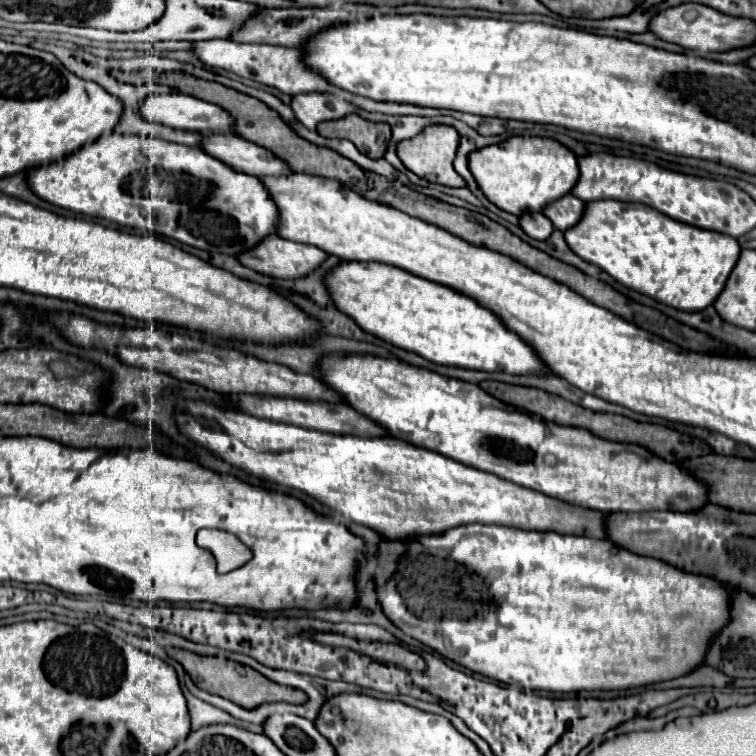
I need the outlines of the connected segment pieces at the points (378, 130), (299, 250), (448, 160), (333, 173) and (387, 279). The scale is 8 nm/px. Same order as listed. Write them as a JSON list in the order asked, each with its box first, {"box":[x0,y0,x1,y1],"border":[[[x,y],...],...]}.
[{"box":[318,114,390,158],"border":[[[348,114],[340,120],[320,122],[318,134],[326,138],[346,138],[366,156],[382,158],[390,140],[390,126],[384,122],[368,122],[358,114]]]},{"box":[236,236,326,278],"border":[[[266,236],[256,248],[236,256],[242,266],[272,278],[302,278],[324,262],[326,254],[310,244],[298,244],[280,236]]]},{"box":[396,124,464,186],"border":[[[430,124],[424,128],[424,132],[416,134],[414,138],[402,140],[396,146],[396,154],[402,160],[402,164],[412,170],[416,176],[428,180],[428,182],[436,182],[442,186],[464,186],[462,176],[452,168],[452,160],[458,148],[458,132],[452,126],[444,126],[444,124]]]},{"box":[160,72,370,194],"border":[[[164,72],[164,74],[160,74],[160,84],[166,84],[166,86],[170,86],[170,88],[182,92],[182,94],[190,94],[190,96],[194,96],[198,100],[204,100],[204,102],[210,102],[210,104],[216,104],[216,106],[224,108],[234,118],[234,132],[236,132],[236,136],[240,136],[244,140],[250,140],[250,142],[254,142],[258,146],[264,146],[276,158],[286,162],[292,172],[308,172],[308,174],[314,174],[314,176],[336,178],[342,184],[346,184],[352,190],[356,190],[358,194],[364,194],[370,188],[368,180],[366,180],[366,174],[364,174],[364,170],[360,170],[360,166],[352,164],[352,160],[340,156],[338,152],[332,152],[330,148],[320,148],[320,146],[300,138],[294,130],[290,130],[282,122],[282,118],[274,110],[270,110],[258,98],[252,98],[252,96],[242,94],[238,90],[226,88],[226,86],[218,84],[218,82],[200,80],[196,76],[184,74],[184,72]]]},{"box":[324,260,548,374],"border":[[[344,260],[324,276],[324,284],[336,308],[350,316],[362,330],[398,348],[416,352],[430,362],[508,374],[548,372],[536,352],[520,336],[510,332],[494,312],[448,286],[388,264]]]}]

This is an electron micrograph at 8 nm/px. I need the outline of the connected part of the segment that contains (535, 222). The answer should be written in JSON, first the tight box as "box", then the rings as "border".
{"box":[520,212,554,240],"border":[[[540,212],[522,214],[522,216],[520,216],[520,228],[522,228],[530,238],[534,238],[534,240],[546,240],[546,238],[552,234],[552,230],[554,230],[552,222],[550,222],[544,214],[540,214]]]}

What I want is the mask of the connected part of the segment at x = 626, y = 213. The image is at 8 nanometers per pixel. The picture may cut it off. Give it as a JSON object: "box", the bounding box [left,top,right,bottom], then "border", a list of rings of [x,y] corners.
{"box":[564,200,740,312],"border":[[[594,200],[588,202],[584,208],[584,216],[580,224],[574,224],[564,232],[564,238],[572,252],[576,252],[582,260],[602,268],[608,272],[614,280],[622,282],[624,286],[646,294],[662,304],[674,306],[678,310],[686,312],[698,312],[714,304],[716,296],[724,288],[738,256],[740,256],[740,246],[736,238],[722,234],[722,232],[712,232],[712,230],[700,230],[690,224],[682,224],[678,220],[668,218],[666,214],[638,204],[638,202],[620,202],[620,200]]]}

